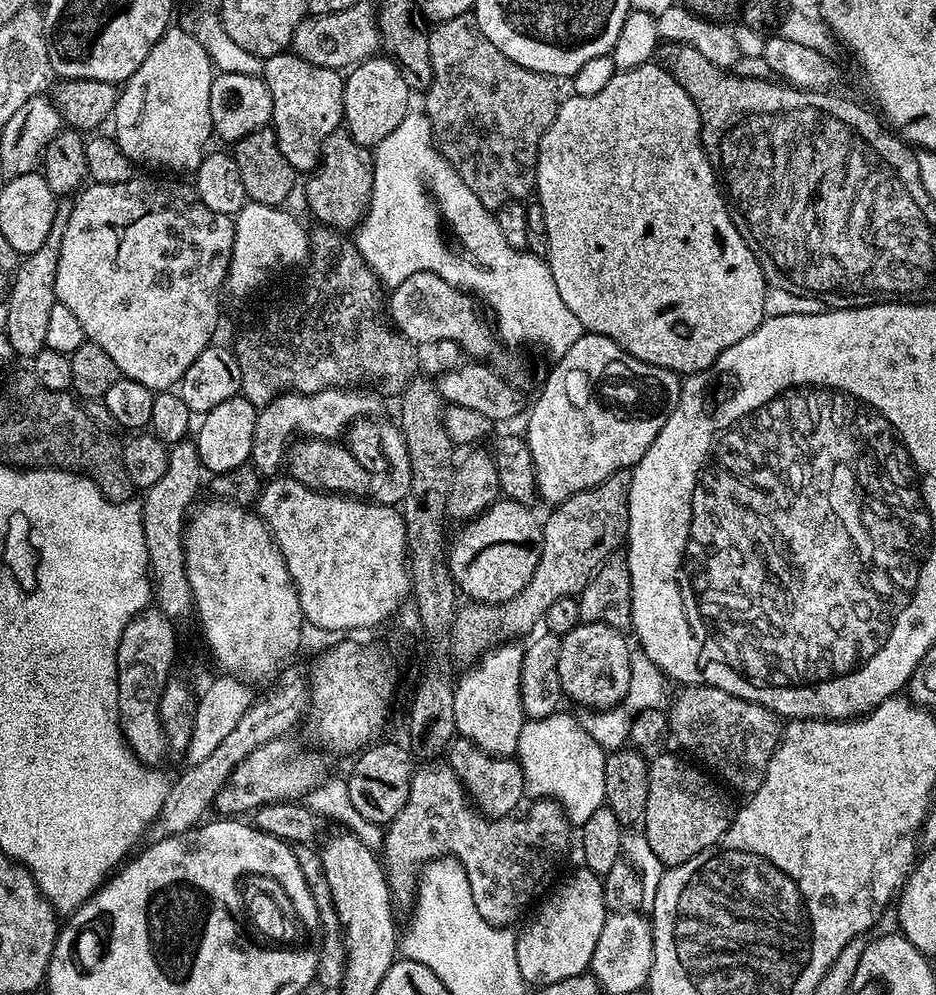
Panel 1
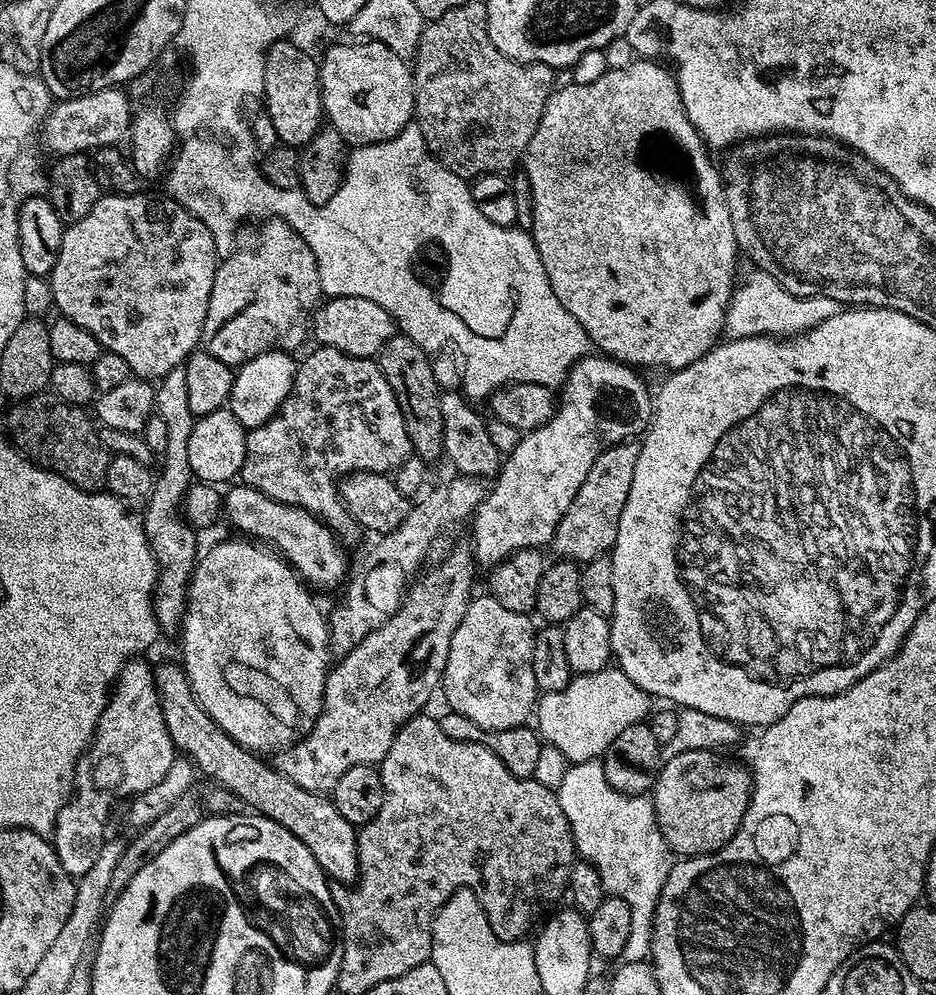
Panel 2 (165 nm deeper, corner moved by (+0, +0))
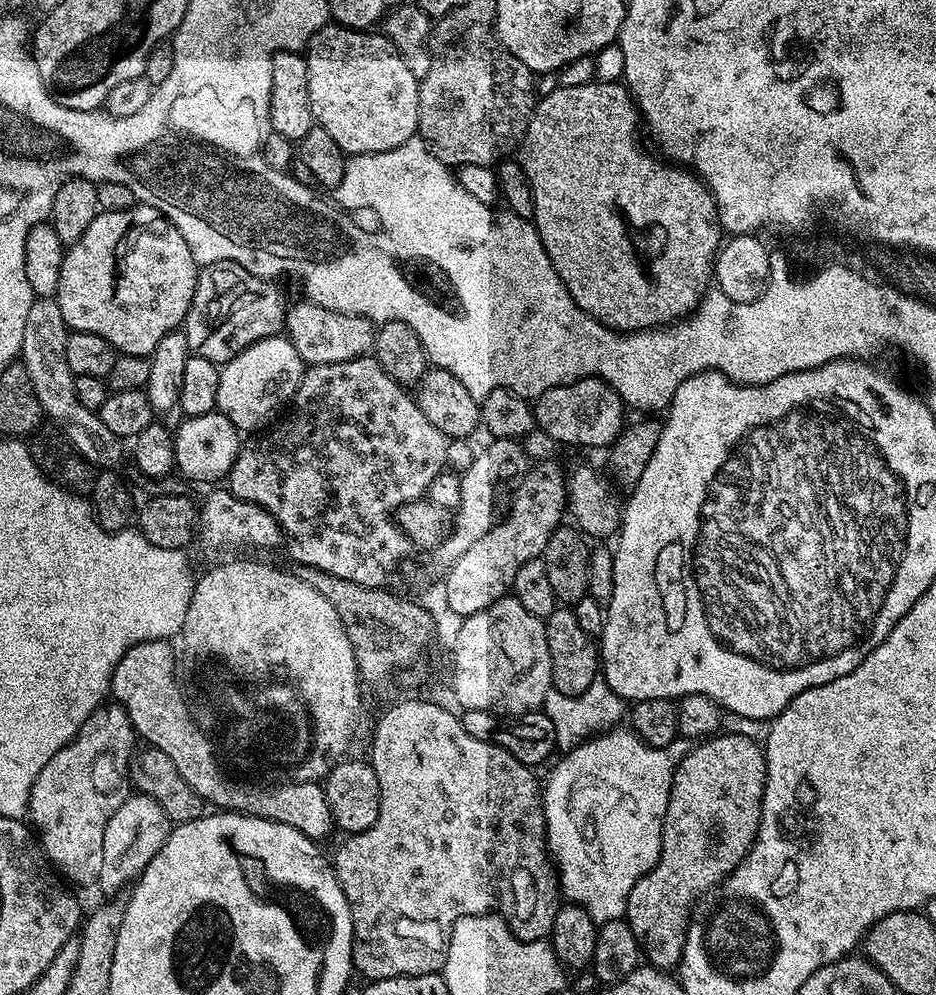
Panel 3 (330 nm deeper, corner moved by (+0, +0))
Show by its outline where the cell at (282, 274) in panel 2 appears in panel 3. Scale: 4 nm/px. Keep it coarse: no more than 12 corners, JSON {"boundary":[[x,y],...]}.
{"boundary":[[232,260],[203,265],[182,325],[223,366],[281,335],[278,285]]}

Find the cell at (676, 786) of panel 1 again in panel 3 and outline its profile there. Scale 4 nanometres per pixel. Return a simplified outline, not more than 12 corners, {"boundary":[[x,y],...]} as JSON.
{"boundary":[[717,734],[673,767],[660,859],[628,895],[651,967],[672,970],[696,892],[758,834],[768,762]]}

